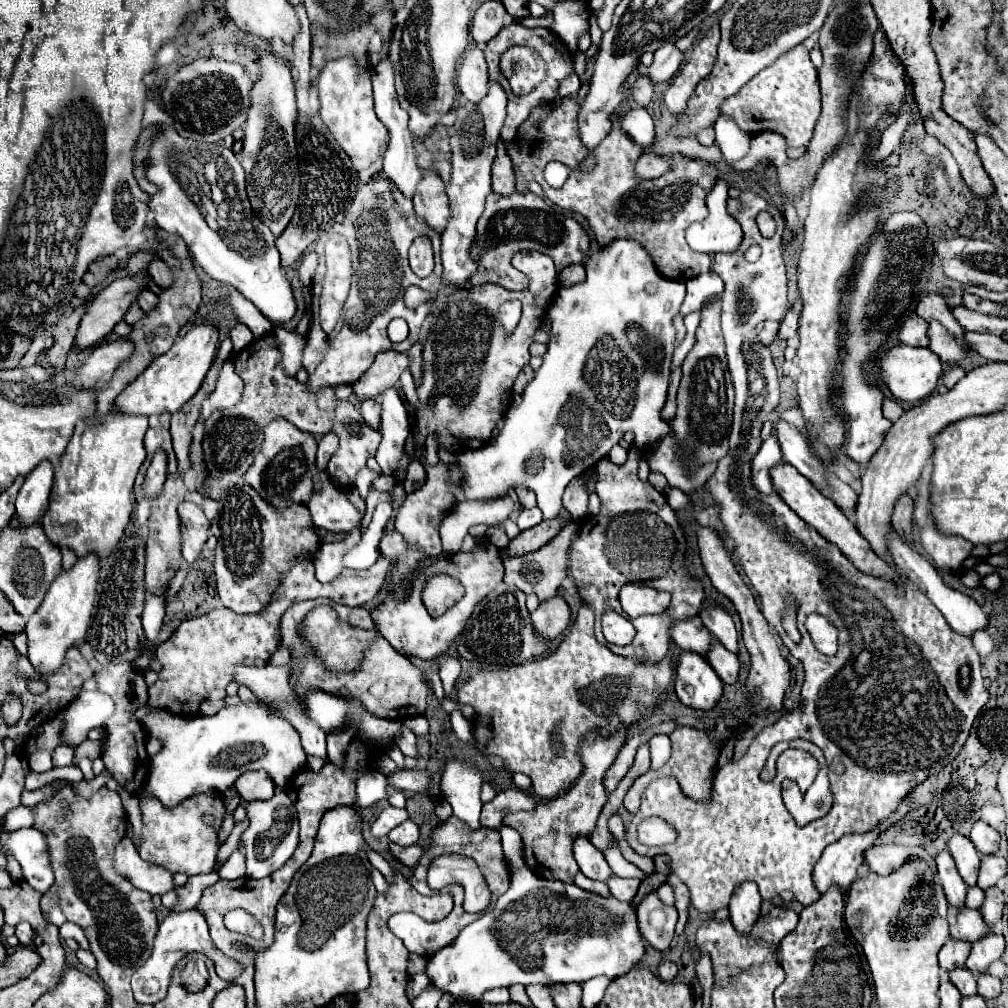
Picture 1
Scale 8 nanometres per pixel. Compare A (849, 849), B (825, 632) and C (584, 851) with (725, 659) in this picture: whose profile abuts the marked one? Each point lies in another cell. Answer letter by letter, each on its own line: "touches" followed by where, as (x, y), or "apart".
A: apart
B: apart
C: apart

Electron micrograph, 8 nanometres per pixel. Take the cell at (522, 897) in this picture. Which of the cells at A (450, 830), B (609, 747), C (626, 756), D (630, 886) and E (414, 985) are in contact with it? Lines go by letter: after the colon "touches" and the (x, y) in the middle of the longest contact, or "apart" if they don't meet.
A: touches (509, 883)
B: touches (545, 877)
C: apart
D: touches (618, 898)
E: touches (428, 976)

